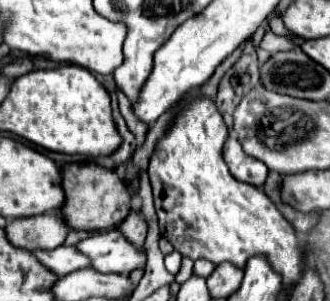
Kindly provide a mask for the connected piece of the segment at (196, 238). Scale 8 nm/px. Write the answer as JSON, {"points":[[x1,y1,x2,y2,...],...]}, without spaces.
{"points":[[199,90,195,92,195,96,189,94,177,104,177,112,155,144,147,168,161,236,183,256,193,260,207,258,215,264,227,260,243,268,251,256,265,254,271,266,283,276,283,284,295,284,301,276,303,250,293,226,261,188,243,184,231,176,223,160,229,128,215,102,199,94]]}

